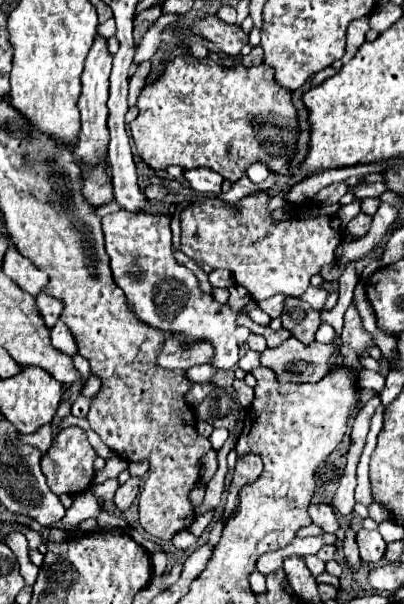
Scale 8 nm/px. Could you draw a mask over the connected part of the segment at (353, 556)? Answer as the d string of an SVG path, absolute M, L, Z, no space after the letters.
M347 530L347 536L343 540L343 554L345 554L345 560L349 562L349 566L353 570L361 568L361 556L359 556L359 548L355 544L355 532L353 530Z

